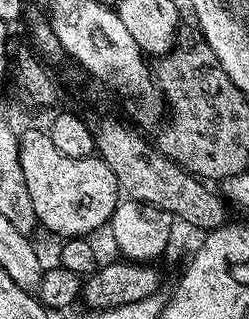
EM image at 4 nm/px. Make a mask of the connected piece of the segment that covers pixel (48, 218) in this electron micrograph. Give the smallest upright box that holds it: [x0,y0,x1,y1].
[19,128,121,239]

